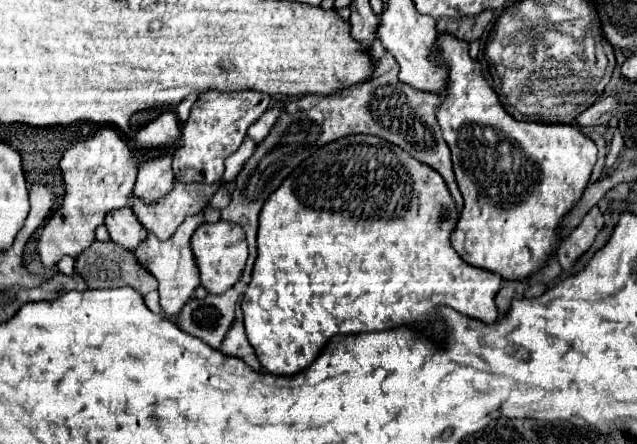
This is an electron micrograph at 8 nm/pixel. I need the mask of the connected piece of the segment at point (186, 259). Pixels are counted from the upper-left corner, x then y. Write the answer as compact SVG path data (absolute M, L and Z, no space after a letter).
M203 212L185 218L185 222L179 226L179 230L169 238L169 240L157 240L151 232L147 238L141 242L141 248L137 248L135 256L143 268L153 272L153 276L159 280L159 296L161 296L161 310L167 316L177 316L185 302L193 296L195 288L199 286L199 272L197 272L197 262L191 250L191 236L197 230L197 226L203 222Z

